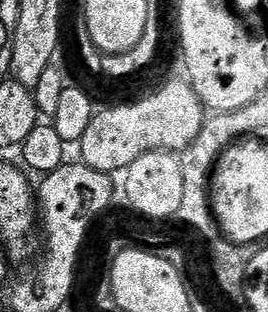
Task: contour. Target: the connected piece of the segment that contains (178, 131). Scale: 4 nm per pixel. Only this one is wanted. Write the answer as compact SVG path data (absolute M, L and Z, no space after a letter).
M174 79L171 83L164 84L155 95L150 95L147 99L140 100L139 103L126 103L123 107L110 107L107 111L99 110L81 139L82 155L80 155L80 159L86 166L97 171L122 173L132 165L132 161L136 161L136 157L144 157L144 153L149 151L169 151L171 153L185 151L192 141L196 141L203 122L204 108L196 97L193 87L189 82L182 80L181 83L180 80Z

